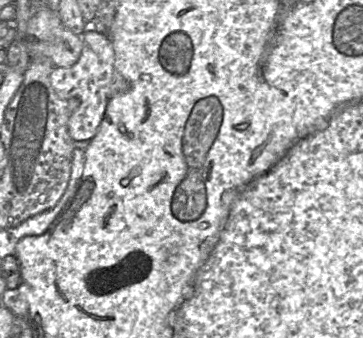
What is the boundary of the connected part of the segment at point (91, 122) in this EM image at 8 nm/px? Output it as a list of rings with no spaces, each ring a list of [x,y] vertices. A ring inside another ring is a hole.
[[[88,31],[81,35],[82,53],[70,67],[56,67],[49,76],[56,94],[62,99],[77,98],[79,106],[73,111],[68,122],[68,132],[73,141],[90,141],[96,134],[108,101],[125,92],[129,85],[115,69],[115,53],[106,33]]]

